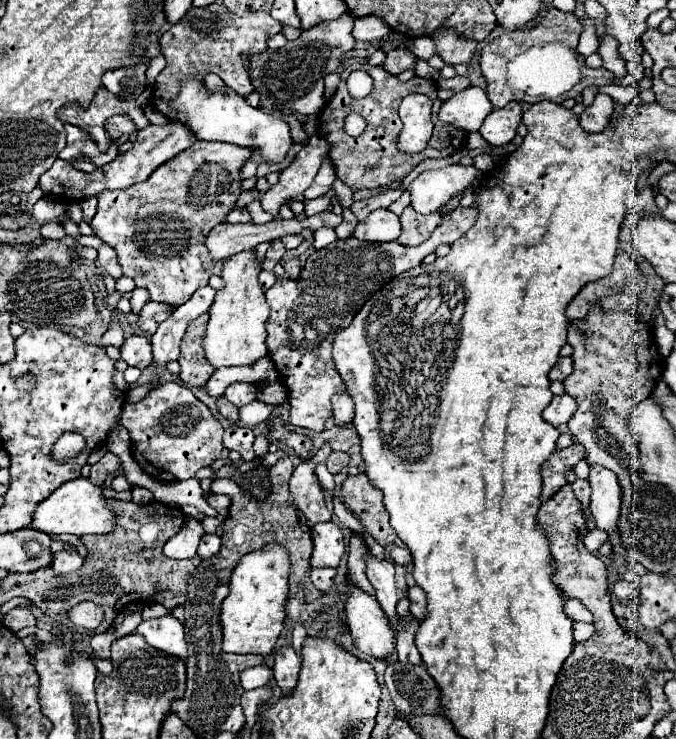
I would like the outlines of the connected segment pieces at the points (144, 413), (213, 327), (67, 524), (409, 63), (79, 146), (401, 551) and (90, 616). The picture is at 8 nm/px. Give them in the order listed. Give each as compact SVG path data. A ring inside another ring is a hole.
M165 382L137 404L125 404L121 424L131 434L131 452L139 466L153 478L187 480L199 468L211 466L223 450L223 426L195 394L177 382Z
M255 248L237 252L223 260L221 278L225 286L217 290L215 300L209 308L209 324L203 340L205 356L215 366L251 366L255 360L267 356L265 346L265 320L269 316L269 306L265 302L263 290L257 282L261 272L261 260Z
M77 478L59 486L49 498L45 498L35 508L33 522L29 528L47 532L51 536L63 536L63 534L85 536L85 534L105 534L111 530L113 524L115 524L113 512L109 512L105 506L105 498L101 496L101 486L91 484L87 478Z
M395 48L395 50L387 52L385 62L381 64L381 68L385 68L391 74L401 74L403 70L413 68L413 64L415 64L415 56L413 56L411 50L407 50L407 48Z
M65 124L65 132L67 132L67 146L59 152L59 158L65 160L77 160L81 154L89 156L91 162L95 162L97 166L103 166L107 162L111 162L111 158L117 156L117 146L115 142L111 142L107 152L99 152L95 142L89 140L77 126L73 124Z
M393 548L391 550L391 560L395 562L395 564L401 564L401 566L409 566L411 562L413 562L413 556L411 556L411 552L409 552L409 548Z
M79 602L69 610L69 620L75 628L95 630L103 620L103 612L93 602ZM81 604L83 604L83 610L81 610Z

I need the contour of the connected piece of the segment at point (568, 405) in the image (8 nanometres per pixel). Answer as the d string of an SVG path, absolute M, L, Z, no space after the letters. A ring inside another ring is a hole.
M569 394L553 396L551 404L543 410L543 420L553 424L553 426L567 424L569 418L575 414L575 408L577 408L577 400L571 398Z

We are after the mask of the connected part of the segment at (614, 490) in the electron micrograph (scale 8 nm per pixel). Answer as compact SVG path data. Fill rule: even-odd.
M593 464L589 482L591 482L591 504L589 504L589 510L593 514L593 520L595 520L597 528L607 532L609 536L619 536L619 526L617 524L619 524L619 510L621 510L621 486L617 484L617 474L607 470L607 468L603 468L603 466Z

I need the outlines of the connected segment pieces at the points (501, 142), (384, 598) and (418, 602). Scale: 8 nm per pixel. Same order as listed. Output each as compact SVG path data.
M509 102L507 106L493 110L485 118L485 122L479 128L479 132L481 132L481 136L489 144L493 144L493 146L505 146L505 144L509 144L515 138L517 126L521 122L521 114L523 114L521 106L517 102Z
M367 560L367 578L375 588L375 598L381 604L391 626L397 626L397 588L395 588L395 564L389 560Z
M421 586L409 588L409 600L411 600L411 614L417 620L423 620L427 616L427 596Z

